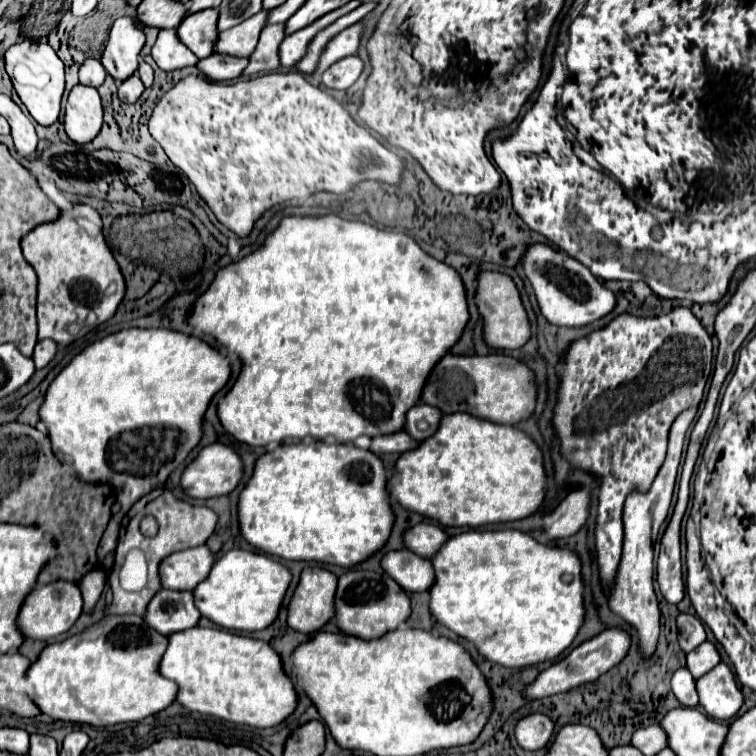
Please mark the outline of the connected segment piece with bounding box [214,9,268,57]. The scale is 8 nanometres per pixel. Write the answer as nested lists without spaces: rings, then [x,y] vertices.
[[[262,9],[248,21],[242,21],[240,25],[218,33],[218,39],[214,43],[214,53],[232,57],[250,57],[256,47],[260,29],[266,25],[266,13],[268,11]]]

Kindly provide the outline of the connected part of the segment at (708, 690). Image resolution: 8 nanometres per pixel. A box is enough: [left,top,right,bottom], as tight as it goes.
[696,663,744,719]

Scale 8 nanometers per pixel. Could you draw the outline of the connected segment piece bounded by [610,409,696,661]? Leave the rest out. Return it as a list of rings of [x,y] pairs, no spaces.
[[[688,409],[688,413],[680,413],[680,417],[672,423],[668,455],[666,455],[664,465],[660,467],[652,487],[648,489],[648,493],[632,493],[624,503],[624,549],[622,549],[620,569],[614,579],[610,609],[614,615],[618,615],[620,619],[624,619],[628,625],[632,625],[636,629],[638,651],[644,661],[650,659],[652,653],[656,651],[658,633],[660,633],[660,611],[658,611],[658,599],[656,599],[654,585],[652,585],[654,539],[658,537],[658,529],[664,523],[668,509],[670,509],[684,437],[686,437],[686,431],[688,431],[694,415],[696,415],[696,409]]]

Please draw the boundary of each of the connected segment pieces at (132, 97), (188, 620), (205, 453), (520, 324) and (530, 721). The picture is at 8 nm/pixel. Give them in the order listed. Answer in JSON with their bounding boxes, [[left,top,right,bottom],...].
[[118,73,144,103],[142,589,200,635],[180,443,242,499],[476,271,530,349],[514,713,554,751]]

